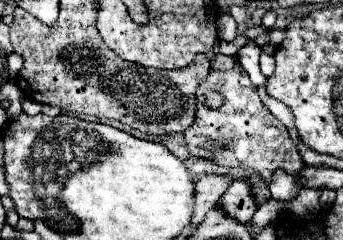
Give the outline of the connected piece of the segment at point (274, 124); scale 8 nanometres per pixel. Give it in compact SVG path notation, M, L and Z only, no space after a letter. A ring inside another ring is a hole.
M216 54L210 66L210 76L198 84L196 94L198 114L194 124L184 130L184 144L192 156L212 160L226 168L254 170L264 182L270 182L276 170L298 176L298 172L304 168L304 162L296 150L296 144L290 140L286 126L264 106L256 86L250 82L236 56ZM206 90L216 90L226 98L218 110L212 110L204 104Z

